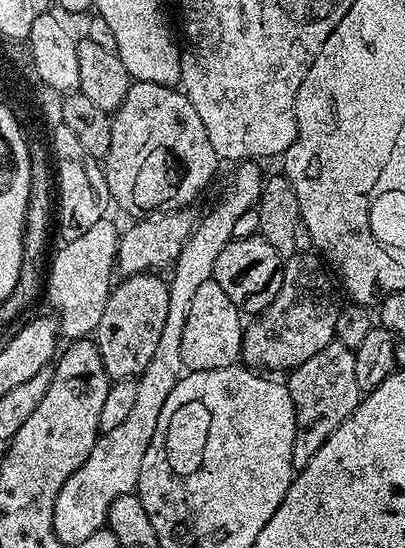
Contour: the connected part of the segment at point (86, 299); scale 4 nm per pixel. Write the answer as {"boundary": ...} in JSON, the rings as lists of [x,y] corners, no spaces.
{"boundary":[[[103,218],[85,234],[80,234],[80,238],[65,241],[61,245],[63,248],[55,256],[53,253],[48,264],[44,292],[45,295],[50,295],[50,304],[58,311],[56,327],[67,341],[89,337],[100,325],[100,318],[103,317],[105,304],[111,293],[112,281],[116,276],[119,239],[120,228],[110,218]]]}

